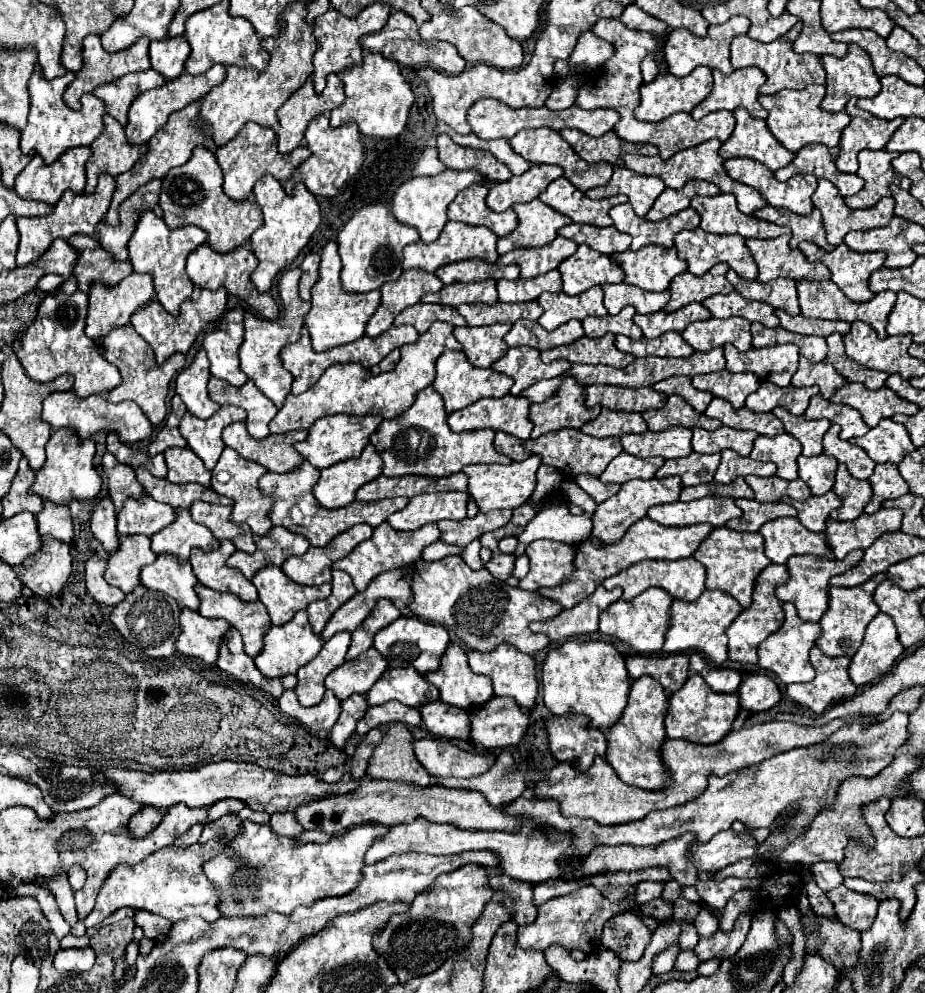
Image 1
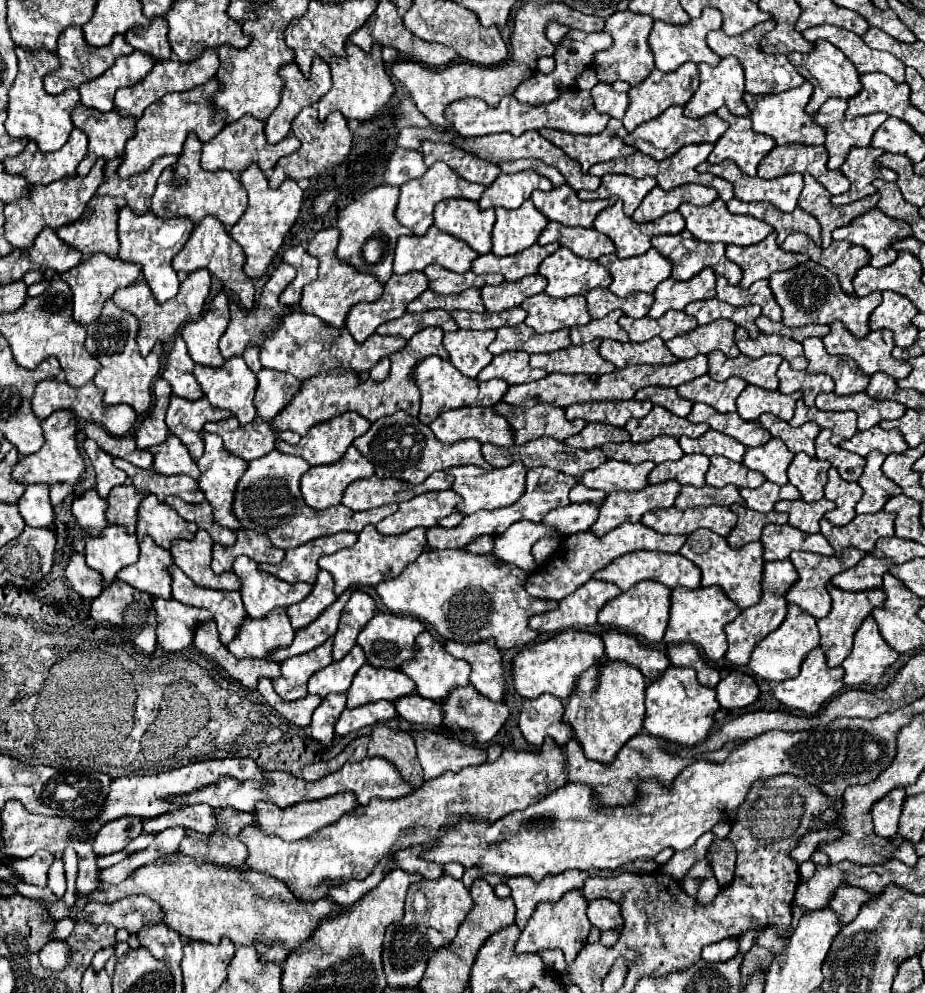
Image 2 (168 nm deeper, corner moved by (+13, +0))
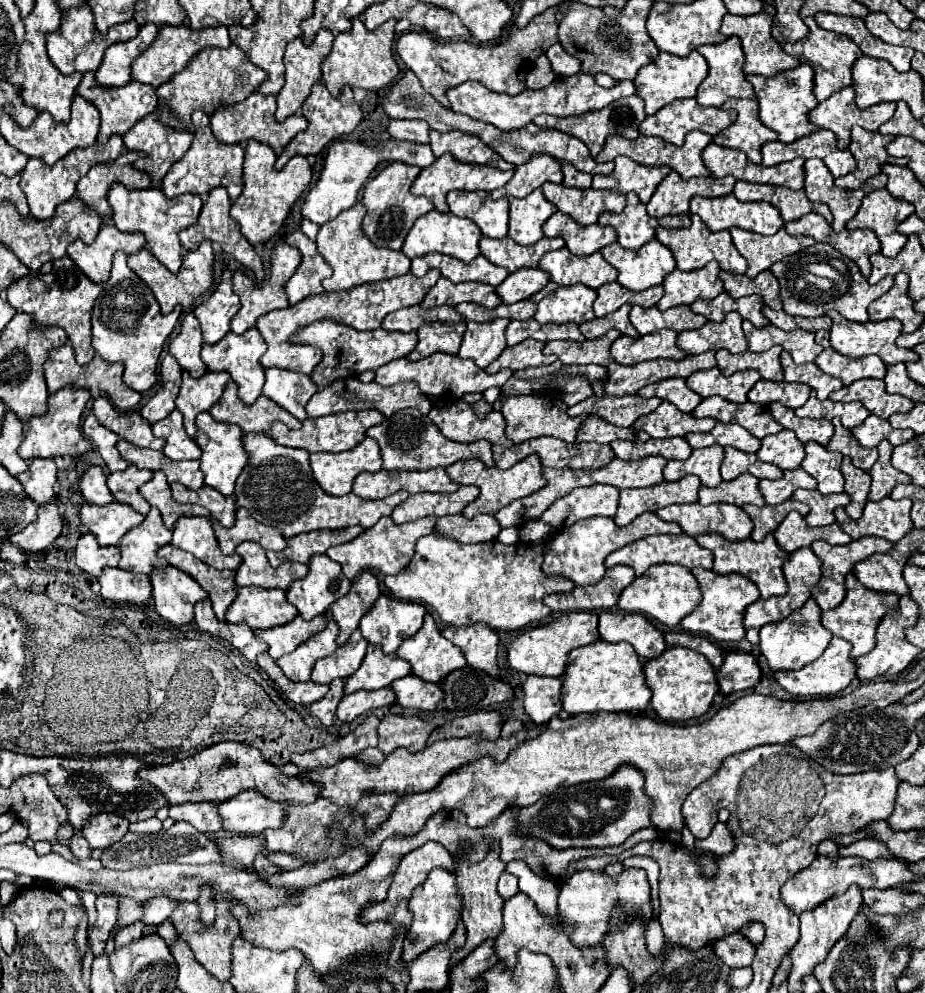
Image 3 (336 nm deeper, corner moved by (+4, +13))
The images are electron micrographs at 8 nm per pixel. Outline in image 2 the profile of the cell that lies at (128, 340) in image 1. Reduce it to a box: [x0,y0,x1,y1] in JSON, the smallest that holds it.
[85,299,163,413]

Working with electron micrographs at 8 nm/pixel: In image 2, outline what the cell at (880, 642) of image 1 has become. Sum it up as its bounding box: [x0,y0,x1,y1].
[843,617,899,689]

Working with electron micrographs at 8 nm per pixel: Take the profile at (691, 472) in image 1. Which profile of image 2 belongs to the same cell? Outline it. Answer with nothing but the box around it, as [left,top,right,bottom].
[649,455,709,487]

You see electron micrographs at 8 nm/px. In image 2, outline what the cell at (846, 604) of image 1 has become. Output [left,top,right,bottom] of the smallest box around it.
[817,583,887,667]

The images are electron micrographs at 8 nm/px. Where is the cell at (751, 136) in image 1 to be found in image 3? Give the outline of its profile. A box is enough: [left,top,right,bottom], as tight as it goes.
[714,98,778,164]

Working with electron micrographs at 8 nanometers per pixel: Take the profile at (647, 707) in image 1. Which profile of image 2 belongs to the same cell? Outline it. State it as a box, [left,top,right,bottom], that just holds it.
[563,661,645,763]

